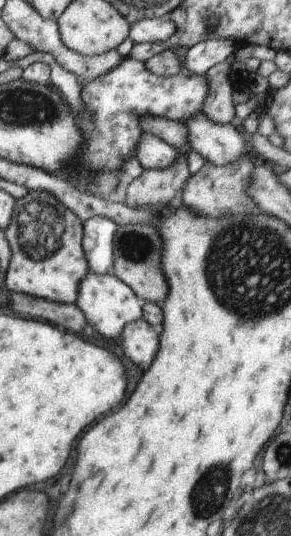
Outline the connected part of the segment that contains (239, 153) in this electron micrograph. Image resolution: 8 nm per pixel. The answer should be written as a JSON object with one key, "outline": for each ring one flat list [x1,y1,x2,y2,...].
{"outline":[[204,111,184,121,188,131,188,148,218,167,236,163,238,157,247,157,248,142,244,134,231,124,220,125,210,121]]}

